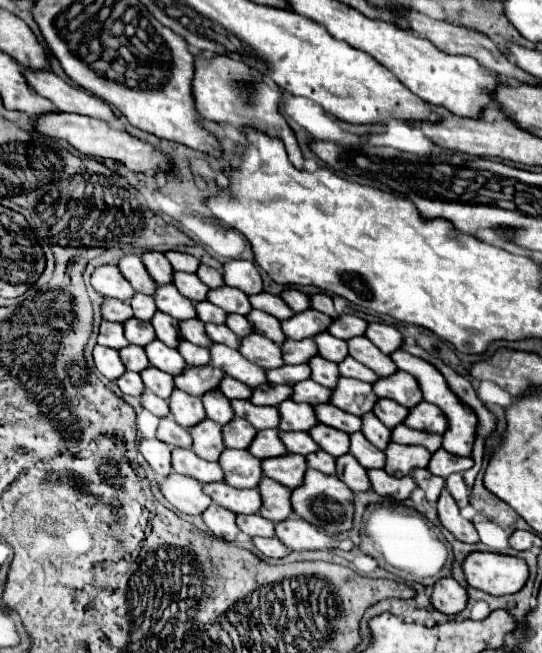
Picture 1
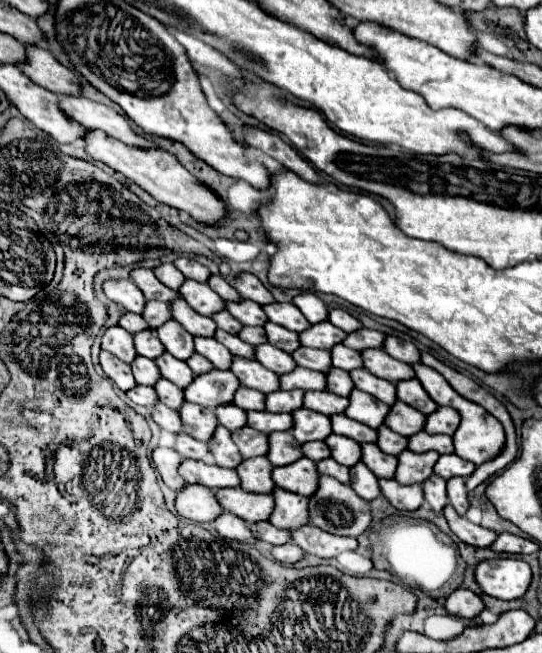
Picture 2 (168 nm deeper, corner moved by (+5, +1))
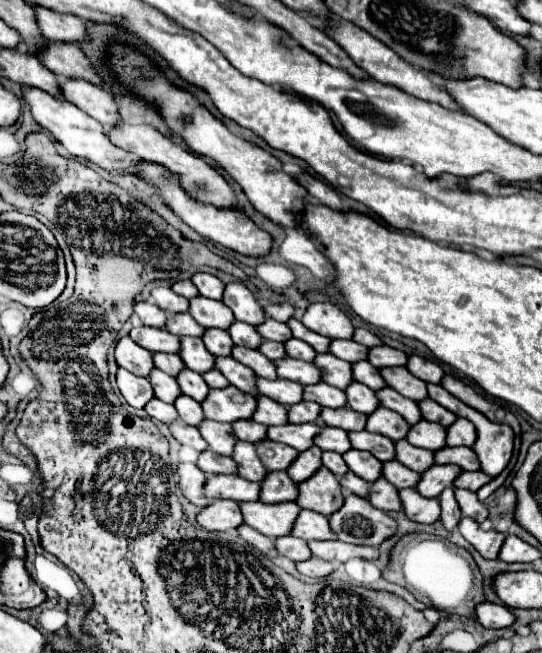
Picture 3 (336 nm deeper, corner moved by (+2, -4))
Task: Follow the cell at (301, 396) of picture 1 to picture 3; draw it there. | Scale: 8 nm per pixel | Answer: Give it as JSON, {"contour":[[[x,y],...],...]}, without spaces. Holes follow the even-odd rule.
{"contour":[[[347,406],[345,408],[321,408],[321,414],[319,414],[319,422],[327,424],[327,426],[343,428],[347,432],[349,430],[363,430],[365,420],[367,420],[367,414],[349,410]]]}

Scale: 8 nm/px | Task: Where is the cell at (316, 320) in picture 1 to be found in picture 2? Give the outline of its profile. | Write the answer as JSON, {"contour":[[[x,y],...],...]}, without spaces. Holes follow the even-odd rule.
{"contour":[[[330,321],[312,325],[308,331],[300,333],[300,341],[306,347],[318,347],[318,349],[332,349],[334,345],[342,343],[346,339],[346,333],[338,327],[334,327]]]}

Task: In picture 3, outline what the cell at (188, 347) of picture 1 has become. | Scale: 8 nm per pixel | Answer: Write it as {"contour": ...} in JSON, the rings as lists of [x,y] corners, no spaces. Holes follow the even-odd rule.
{"contour":[[[217,368],[207,370],[207,372],[203,374],[203,380],[207,382],[207,386],[209,386],[209,388],[225,388],[225,386],[229,386],[227,378],[225,378]]]}

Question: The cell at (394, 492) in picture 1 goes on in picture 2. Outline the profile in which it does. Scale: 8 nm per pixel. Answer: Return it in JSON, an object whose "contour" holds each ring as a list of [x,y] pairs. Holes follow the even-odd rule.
{"contour":[[[380,479],[382,495],[400,511],[416,511],[424,501],[422,485],[398,485],[394,479]]]}

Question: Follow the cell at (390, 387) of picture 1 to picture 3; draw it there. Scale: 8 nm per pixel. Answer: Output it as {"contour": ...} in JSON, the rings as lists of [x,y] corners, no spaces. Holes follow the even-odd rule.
{"contour":[[[431,398],[421,400],[417,406],[419,406],[421,416],[423,416],[425,420],[429,420],[429,422],[437,422],[437,424],[441,424],[441,426],[445,426],[445,428],[447,428],[449,424],[453,424],[453,422],[455,422],[455,418],[457,418],[453,412],[445,410],[441,404],[433,402]]]}

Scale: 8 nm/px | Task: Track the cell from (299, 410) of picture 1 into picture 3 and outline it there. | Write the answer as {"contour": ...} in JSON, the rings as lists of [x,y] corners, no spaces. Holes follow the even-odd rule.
{"contour":[[[325,424],[319,426],[319,434],[317,434],[317,438],[313,442],[321,450],[333,450],[333,452],[339,452],[339,454],[343,454],[343,452],[347,452],[351,448],[345,430],[335,428],[335,426],[325,426]]]}

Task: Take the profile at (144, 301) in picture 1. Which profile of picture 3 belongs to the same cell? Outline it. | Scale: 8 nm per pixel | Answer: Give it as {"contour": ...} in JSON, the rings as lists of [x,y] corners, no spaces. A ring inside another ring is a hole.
{"contour":[[[179,312],[179,314],[171,314],[167,318],[165,330],[169,330],[175,336],[201,336],[205,332],[203,326],[199,326],[193,316],[189,312]]]}

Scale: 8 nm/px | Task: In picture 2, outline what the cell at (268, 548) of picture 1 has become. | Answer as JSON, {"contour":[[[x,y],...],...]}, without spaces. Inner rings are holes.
{"contour":[[[286,543],[286,545],[274,547],[272,555],[276,561],[282,561],[282,563],[298,563],[304,557],[304,551],[294,543]]]}

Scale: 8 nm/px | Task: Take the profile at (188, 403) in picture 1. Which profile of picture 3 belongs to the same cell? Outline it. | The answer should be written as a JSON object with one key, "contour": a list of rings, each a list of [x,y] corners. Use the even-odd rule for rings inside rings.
{"contour":[[[201,420],[201,424],[197,426],[201,436],[205,438],[205,442],[209,444],[209,450],[223,454],[223,456],[231,456],[233,446],[235,446],[235,436],[229,424],[225,422],[213,422],[213,420]]]}

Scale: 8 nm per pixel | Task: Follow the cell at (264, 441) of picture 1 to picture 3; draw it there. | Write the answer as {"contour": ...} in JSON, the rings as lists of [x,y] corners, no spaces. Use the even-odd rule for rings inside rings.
{"contour":[[[311,446],[309,450],[299,452],[299,456],[289,464],[287,474],[293,482],[301,482],[301,478],[309,478],[319,466],[321,466],[321,448]]]}

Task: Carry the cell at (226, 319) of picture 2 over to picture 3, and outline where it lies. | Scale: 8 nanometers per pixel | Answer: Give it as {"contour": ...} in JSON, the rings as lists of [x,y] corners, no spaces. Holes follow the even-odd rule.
{"contour":[[[237,320],[229,326],[227,332],[231,334],[231,338],[233,338],[235,344],[245,346],[245,348],[257,348],[259,342],[263,340],[253,326],[249,326],[249,324],[245,324],[245,322],[237,322]]]}

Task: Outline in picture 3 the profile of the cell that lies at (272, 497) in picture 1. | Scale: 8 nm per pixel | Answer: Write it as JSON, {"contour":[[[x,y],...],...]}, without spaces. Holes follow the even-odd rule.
{"contour":[[[301,510],[299,512],[299,516],[293,524],[291,536],[297,536],[303,540],[333,540],[335,538],[333,530],[329,528],[327,516],[313,512],[313,510]]]}

